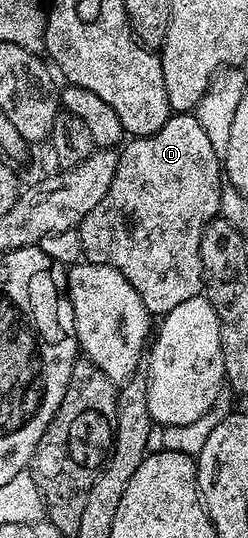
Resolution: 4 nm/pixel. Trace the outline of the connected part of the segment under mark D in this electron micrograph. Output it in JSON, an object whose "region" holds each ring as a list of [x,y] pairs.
{"region":[[[174,113],[167,124],[159,128],[159,132],[124,143],[117,155],[115,180],[111,180],[107,196],[103,196],[103,200],[99,200],[99,204],[95,204],[95,208],[91,208],[91,212],[87,212],[81,221],[79,229],[83,240],[84,261],[103,264],[123,272],[131,288],[139,292],[139,300],[143,300],[150,315],[169,314],[171,308],[179,308],[179,304],[202,293],[205,277],[201,237],[206,224],[218,217],[222,189],[223,162],[215,148],[211,148],[211,140],[207,137],[207,132],[203,132],[203,124],[199,124],[196,113]]]}

